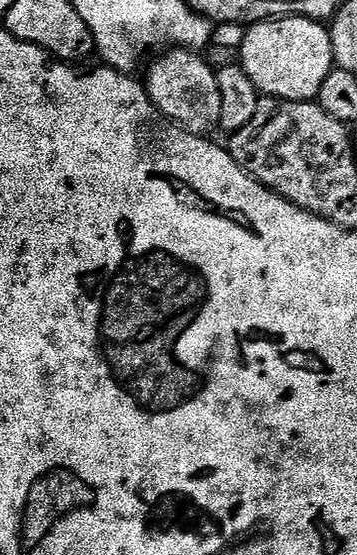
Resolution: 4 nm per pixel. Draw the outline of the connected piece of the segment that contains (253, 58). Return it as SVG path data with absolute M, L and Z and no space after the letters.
M287 16L250 26L244 32L243 46L237 50L237 61L260 94L286 101L315 101L325 75L335 65L335 56L326 24L307 17Z

